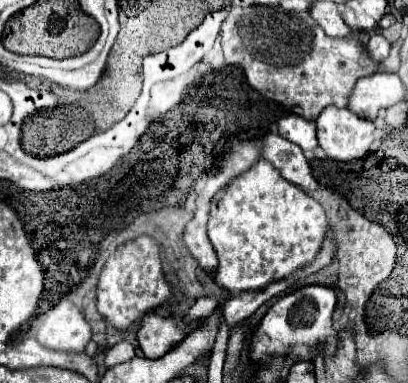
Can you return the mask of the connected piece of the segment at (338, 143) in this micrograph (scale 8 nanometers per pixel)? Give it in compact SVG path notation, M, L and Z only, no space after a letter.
M325 107L317 119L319 147L331 159L347 157L343 161L363 159L373 143L375 125L369 119L361 119L349 109Z

